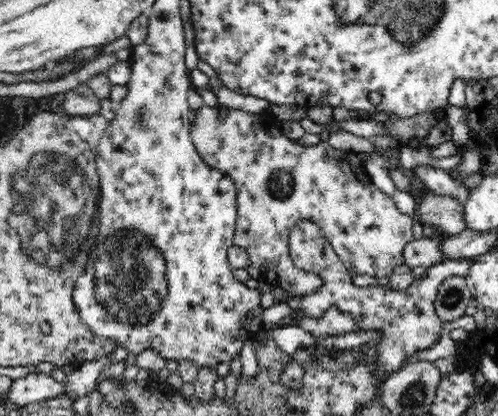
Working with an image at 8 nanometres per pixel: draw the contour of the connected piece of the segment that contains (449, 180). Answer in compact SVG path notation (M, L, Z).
M430 165L416 166L410 172L417 176L432 193L456 198L456 201L465 202L469 195L469 188L456 182L449 171L435 168Z

